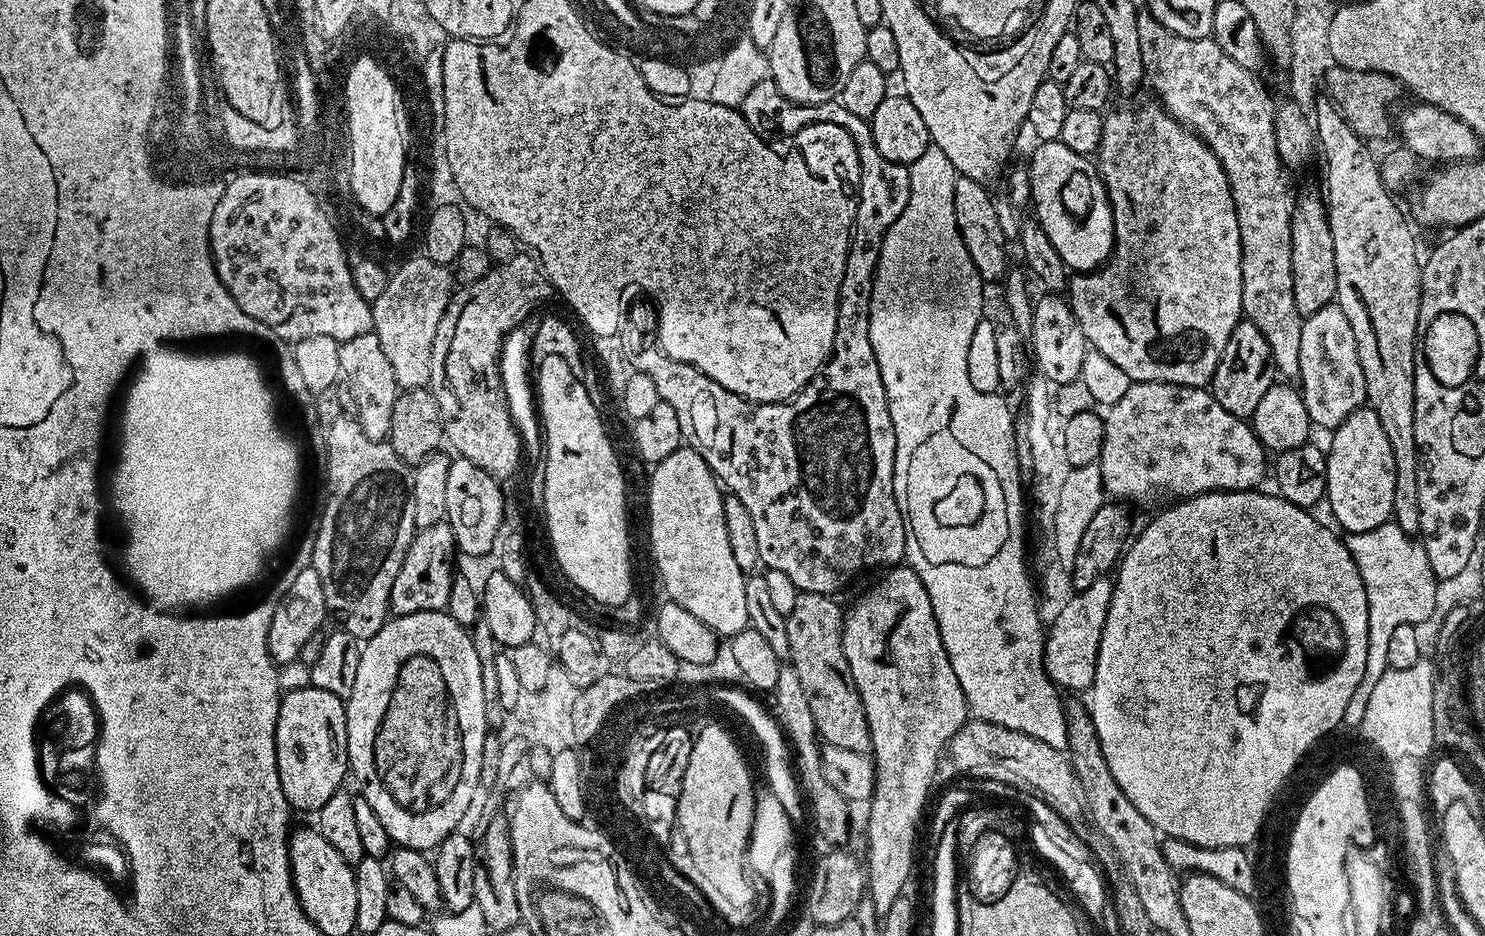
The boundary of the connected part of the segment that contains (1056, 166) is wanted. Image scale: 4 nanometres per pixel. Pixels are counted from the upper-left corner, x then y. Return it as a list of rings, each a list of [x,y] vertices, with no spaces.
[[[1061,139],[1046,140],[1035,145],[1032,161],[1026,164],[1030,186],[1032,187],[1031,207],[1036,207],[1034,219],[1046,232],[1055,250],[1061,255],[1062,262],[1068,270],[1079,274],[1095,272],[1112,255],[1112,246],[1116,242],[1112,207],[1108,201],[1108,191],[1100,176],[1097,165],[1087,155],[1075,153],[1063,144]]]

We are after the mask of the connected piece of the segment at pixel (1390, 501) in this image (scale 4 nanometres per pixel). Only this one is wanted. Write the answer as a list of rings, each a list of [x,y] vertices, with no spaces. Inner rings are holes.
[[[1369,406],[1354,410],[1331,433],[1332,445],[1327,445],[1328,490],[1326,504],[1332,507],[1332,516],[1345,528],[1345,533],[1365,532],[1389,523],[1393,519],[1395,464],[1394,453],[1386,433],[1378,420],[1378,414]]]

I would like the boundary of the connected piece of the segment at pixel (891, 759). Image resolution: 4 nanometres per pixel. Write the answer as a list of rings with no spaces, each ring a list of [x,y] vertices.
[[[893,566],[883,573],[884,576],[856,605],[847,609],[844,617],[844,649],[846,660],[850,662],[850,674],[854,674],[854,682],[858,686],[858,694],[862,698],[862,706],[866,710],[866,722],[870,726],[872,739],[871,757],[876,762],[876,788],[868,808],[868,860],[866,856],[866,890],[870,895],[876,911],[880,914],[888,913],[890,906],[899,896],[905,895],[908,879],[912,876],[912,859],[916,856],[916,831],[920,828],[920,819],[924,816],[924,807],[928,804],[928,791],[932,788],[932,779],[936,776],[936,767],[940,764],[940,755],[945,755],[951,745],[954,734],[969,719],[970,709],[968,699],[964,696],[962,686],[958,682],[958,674],[954,674],[954,666],[950,666],[950,658],[946,654],[946,646],[942,642],[942,634],[938,628],[938,618],[935,617],[934,606],[930,602],[930,594],[926,586],[922,586],[922,578],[907,566]]]

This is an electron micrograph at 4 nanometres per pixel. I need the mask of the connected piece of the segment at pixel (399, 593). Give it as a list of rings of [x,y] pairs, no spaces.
[[[447,522],[419,529],[412,538],[406,558],[398,570],[398,578],[394,578],[394,586],[390,590],[388,606],[391,615],[409,616],[415,612],[439,612],[447,609],[454,579],[452,555],[457,555],[457,552],[456,539]]]

